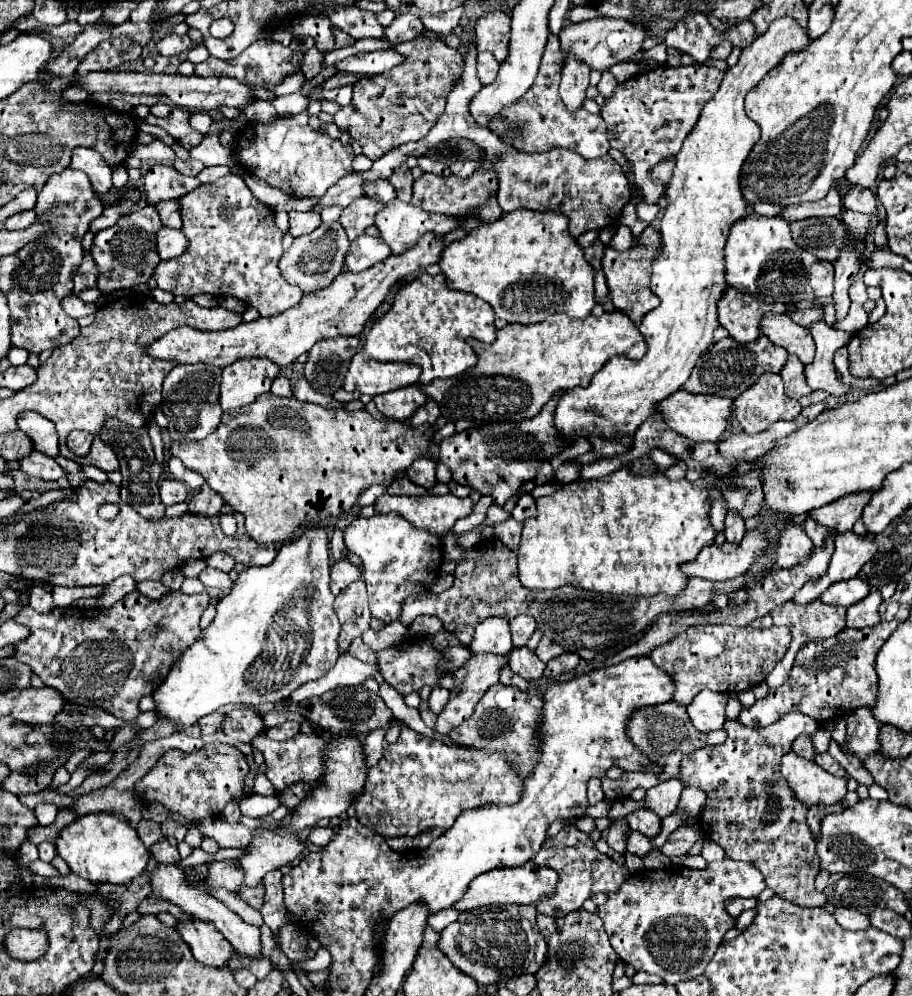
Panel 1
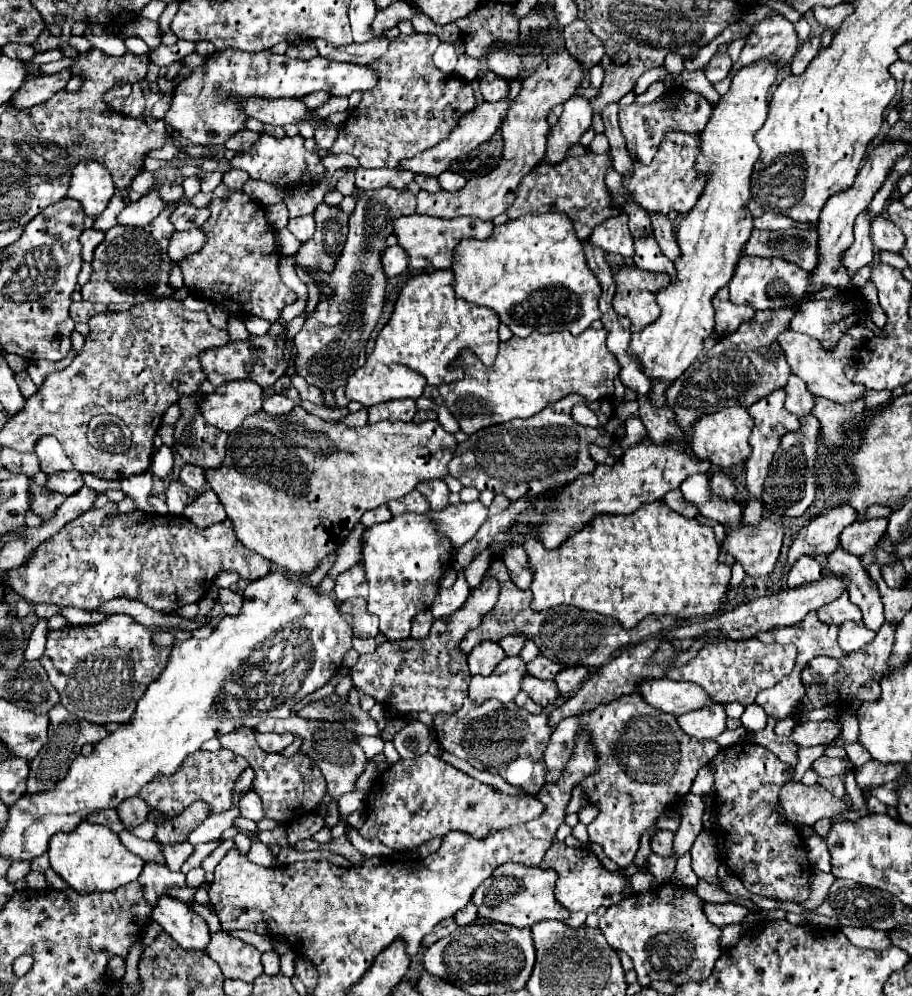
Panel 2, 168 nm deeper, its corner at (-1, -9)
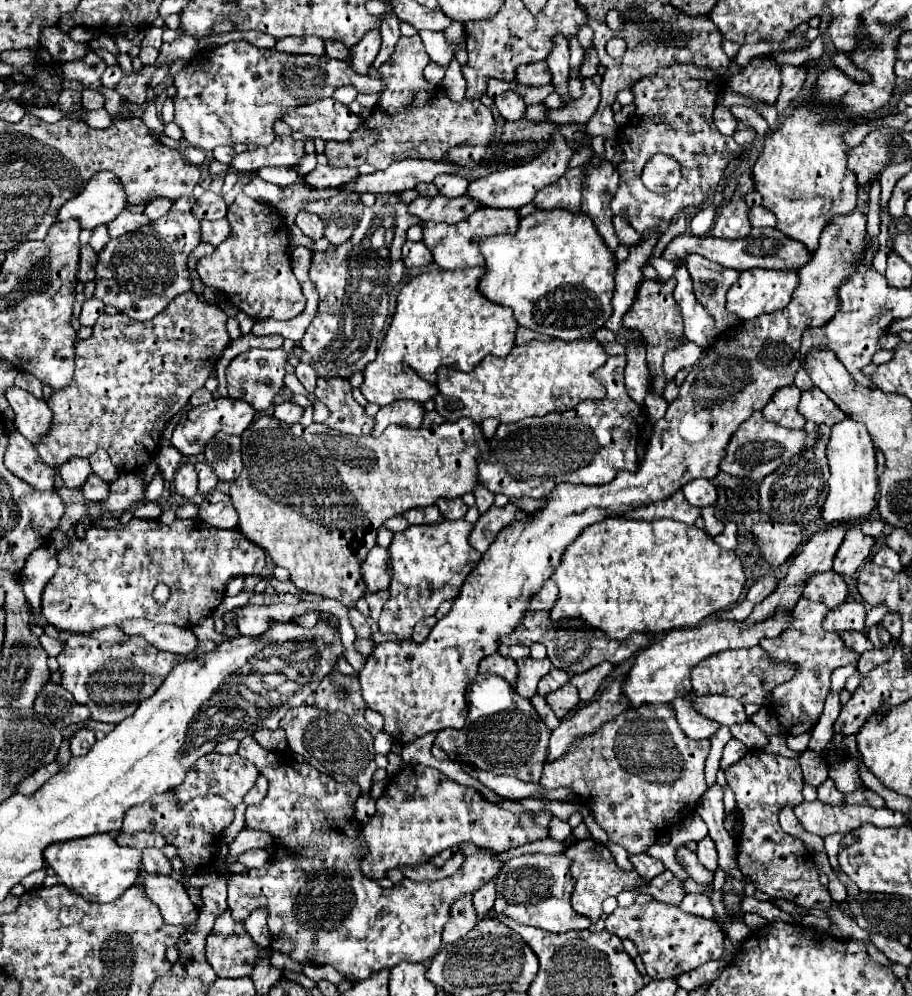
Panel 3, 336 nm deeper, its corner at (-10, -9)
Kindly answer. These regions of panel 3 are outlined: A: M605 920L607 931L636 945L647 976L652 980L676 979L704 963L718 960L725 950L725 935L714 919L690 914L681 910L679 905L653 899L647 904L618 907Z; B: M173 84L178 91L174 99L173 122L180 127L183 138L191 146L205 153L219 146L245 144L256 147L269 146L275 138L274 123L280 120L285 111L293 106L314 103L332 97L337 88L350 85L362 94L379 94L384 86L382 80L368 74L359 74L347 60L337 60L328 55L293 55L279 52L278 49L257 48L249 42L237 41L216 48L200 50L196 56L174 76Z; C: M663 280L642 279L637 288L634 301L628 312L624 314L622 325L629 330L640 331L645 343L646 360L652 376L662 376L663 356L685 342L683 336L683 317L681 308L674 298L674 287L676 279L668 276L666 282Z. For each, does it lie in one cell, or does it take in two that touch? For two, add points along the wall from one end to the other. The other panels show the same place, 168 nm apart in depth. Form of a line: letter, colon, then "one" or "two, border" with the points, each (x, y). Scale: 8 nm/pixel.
A: one
B: one
C: one

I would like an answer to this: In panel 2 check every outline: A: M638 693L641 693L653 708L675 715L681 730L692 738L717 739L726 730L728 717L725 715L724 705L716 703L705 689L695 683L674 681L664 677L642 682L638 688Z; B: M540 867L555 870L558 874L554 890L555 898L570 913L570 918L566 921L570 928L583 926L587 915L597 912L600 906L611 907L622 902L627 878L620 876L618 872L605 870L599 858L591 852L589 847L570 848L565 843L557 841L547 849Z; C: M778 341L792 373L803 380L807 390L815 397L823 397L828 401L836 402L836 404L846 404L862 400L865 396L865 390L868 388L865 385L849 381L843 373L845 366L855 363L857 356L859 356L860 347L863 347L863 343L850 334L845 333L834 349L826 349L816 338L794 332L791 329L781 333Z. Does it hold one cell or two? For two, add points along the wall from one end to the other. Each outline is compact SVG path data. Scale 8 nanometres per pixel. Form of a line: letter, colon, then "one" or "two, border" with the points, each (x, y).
A: two, border (715, 703), (695, 709), (675, 716)
B: one
C: one

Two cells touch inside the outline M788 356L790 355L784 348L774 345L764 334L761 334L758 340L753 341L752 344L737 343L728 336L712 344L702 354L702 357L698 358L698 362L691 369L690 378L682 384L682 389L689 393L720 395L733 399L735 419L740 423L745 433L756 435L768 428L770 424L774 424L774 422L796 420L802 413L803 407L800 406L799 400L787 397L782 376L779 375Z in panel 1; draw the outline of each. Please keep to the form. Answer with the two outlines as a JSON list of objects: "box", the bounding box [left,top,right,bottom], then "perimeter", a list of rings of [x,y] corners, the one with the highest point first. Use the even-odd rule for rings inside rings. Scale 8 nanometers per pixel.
[{"box":[682,334,790,399],"perimeter":[[[764,334],[752,344],[737,343],[730,336],[712,344],[691,369],[690,378],[682,384],[682,389],[689,393],[711,394],[737,399],[746,389],[756,383],[762,373],[779,374],[790,356],[784,348],[774,345]]]},{"box":[733,372,803,435],"perimeter":[[[771,372],[762,373],[754,385],[733,400],[733,408],[735,419],[749,435],[761,433],[770,424],[780,420],[796,420],[803,410],[799,400],[787,397],[782,376]]]}]

